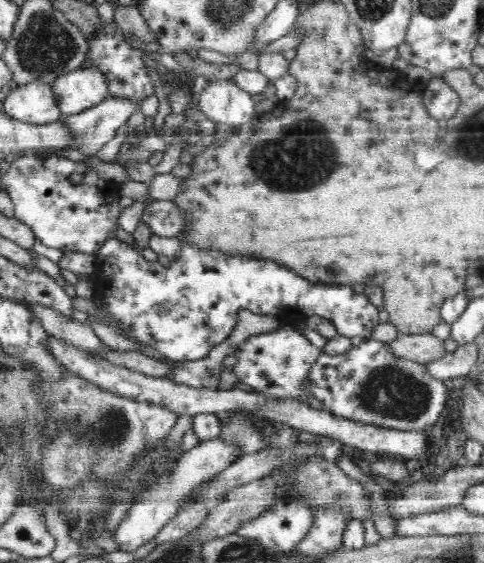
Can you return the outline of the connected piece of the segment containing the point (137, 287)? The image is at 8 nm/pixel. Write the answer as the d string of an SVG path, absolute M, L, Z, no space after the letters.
M118 238L114 239L106 239L104 243L102 243L102 247L100 247L100 251L95 254L95 269L96 275L93 279L94 285L94 302L97 304L99 308L101 305L105 305L107 307L106 313L107 317L109 317L109 321L113 321L115 325L117 325L120 329L122 329L122 333L125 337L131 337L133 341L137 341L138 343L142 343L142 345L148 345L148 347L152 347L152 349L156 349L156 351L160 351L163 357L170 359L171 361L196 361L196 359L202 359L202 357L206 357L208 355L208 351L212 349L212 347L216 347L216 345L220 345L230 333L232 333L232 329L236 327L236 323L238 323L238 312L240 310L248 310L254 313L254 315L274 315L274 317L278 317L278 319L286 319L286 321L292 321L292 319L306 319L306 317L313 317L314 315L319 318L328 319L330 323L334 324L336 331L343 336L346 337L362 337L368 338L372 333L372 330L380 323L380 319L378 318L378 312L380 308L374 306L364 294L358 294L352 290L352 286L349 285L340 285L340 284L320 284L311 280L304 279L300 277L300 275L296 275L292 269L286 269L286 267L280 267L280 265L276 265L274 260L266 260L264 257L256 256L241 256L237 253L234 256L230 256L228 253L223 252L219 248L212 248L208 245L181 245L182 253L180 253L180 257L174 261L174 263L170 263L168 267L162 267L160 263L150 262L149 260L144 260L142 254L139 253L138 249L132 248L126 242L122 242Z

